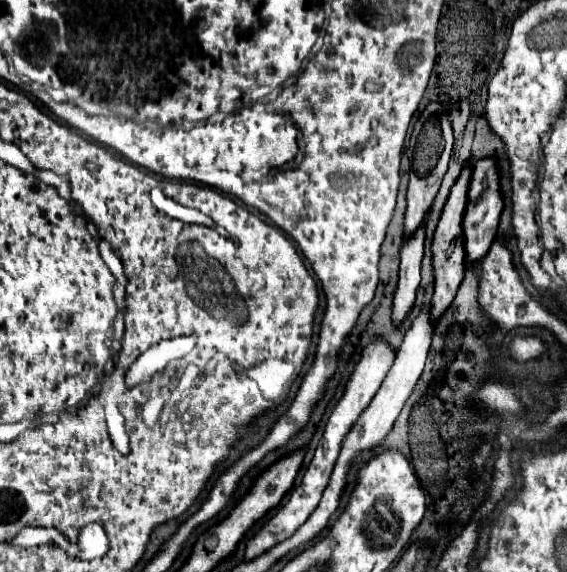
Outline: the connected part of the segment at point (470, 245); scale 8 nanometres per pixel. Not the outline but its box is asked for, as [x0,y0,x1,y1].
[463,158,503,264]

